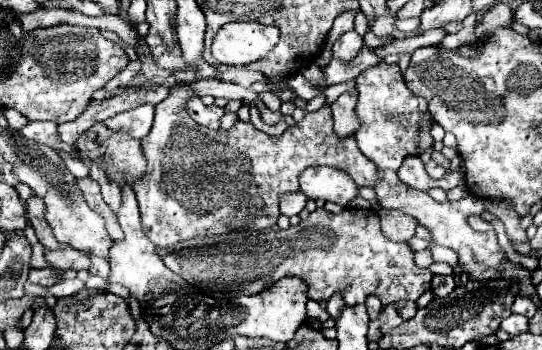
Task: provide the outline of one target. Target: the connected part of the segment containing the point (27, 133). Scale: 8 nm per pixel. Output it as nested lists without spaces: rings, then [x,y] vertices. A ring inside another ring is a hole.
[[[29,122],[19,130],[21,136],[35,140],[39,144],[47,144],[51,148],[59,148],[61,152],[73,152],[73,148],[67,148],[67,144],[63,144],[57,136],[57,124],[53,122]]]

